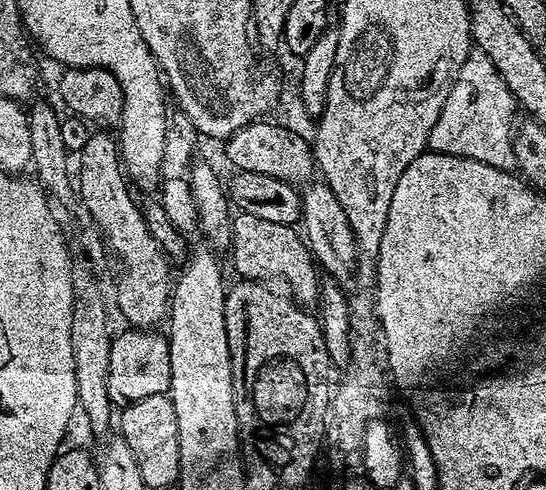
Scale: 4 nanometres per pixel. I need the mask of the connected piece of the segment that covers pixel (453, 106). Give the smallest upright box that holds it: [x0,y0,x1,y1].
[429,51,516,169]

